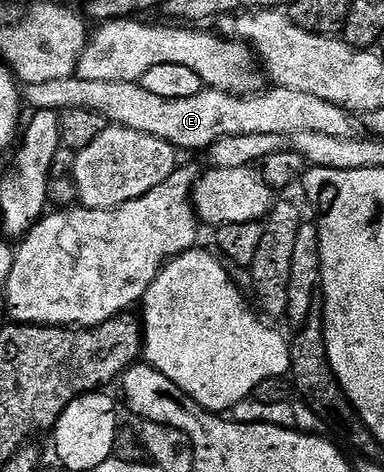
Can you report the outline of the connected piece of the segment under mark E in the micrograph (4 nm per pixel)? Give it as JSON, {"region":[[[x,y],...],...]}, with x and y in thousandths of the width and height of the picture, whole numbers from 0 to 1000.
{"region":[[[206,161],[182,165],[148,165],[143,174],[99,174],[76,178],[60,189],[57,212],[65,222],[91,235],[130,233],[146,239],[211,229],[250,237],[271,248],[273,256],[294,265],[359,275],[391,284],[401,292],[422,292],[443,301],[461,318],[479,314],[500,322],[508,314],[539,318],[557,301],[602,288],[630,284],[724,284],[760,286],[776,280],[797,284],[854,284],[867,292],[901,292],[917,288],[932,271],[922,256],[919,239],[904,237],[898,229],[883,229],[870,216],[839,216],[839,208],[818,208],[818,199],[786,199],[776,191],[753,186],[701,184],[695,191],[659,195],[643,203],[615,203],[607,195],[573,195],[563,186],[534,184],[505,208],[411,208],[411,199],[391,199],[359,178],[339,174],[224,174]]]}

